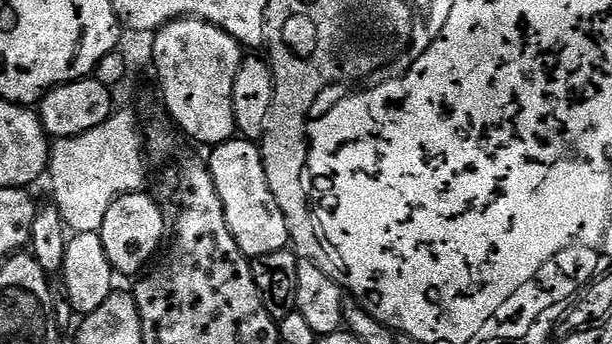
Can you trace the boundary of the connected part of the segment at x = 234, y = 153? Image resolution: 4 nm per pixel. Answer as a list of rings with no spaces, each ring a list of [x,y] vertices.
[[[234,139],[216,146],[210,153],[213,154],[207,160],[207,168],[219,191],[227,227],[246,257],[271,255],[271,251],[286,248],[290,244],[289,228],[283,211],[279,211],[279,203],[275,203],[275,195],[271,195],[260,148],[254,142]]]

